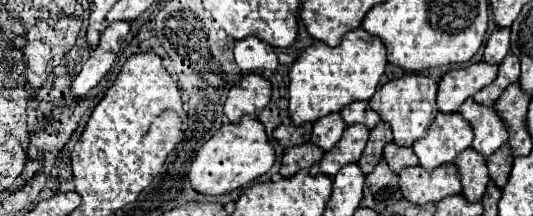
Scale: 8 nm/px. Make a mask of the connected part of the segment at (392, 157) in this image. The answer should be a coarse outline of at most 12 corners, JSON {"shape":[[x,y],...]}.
{"shape":[[393,142],[383,148],[383,160],[395,174],[417,164],[411,148]]}

